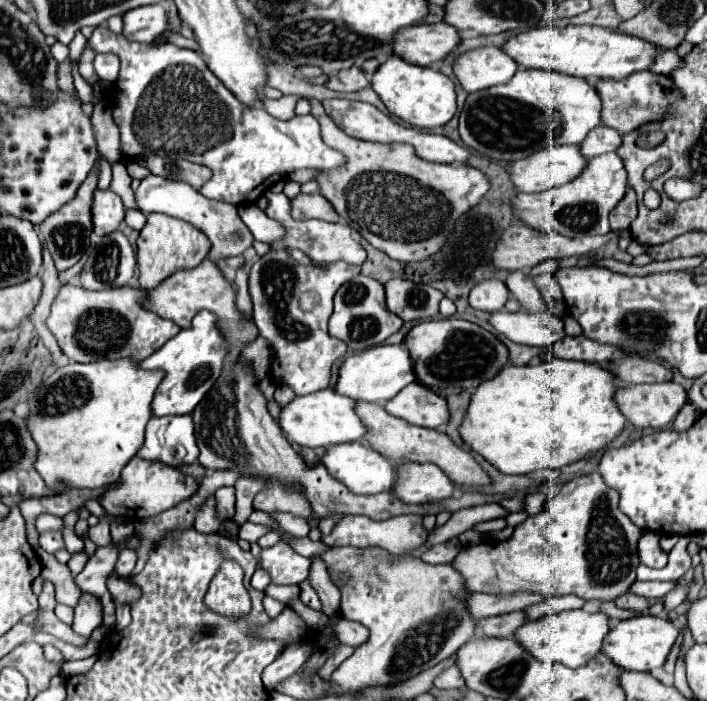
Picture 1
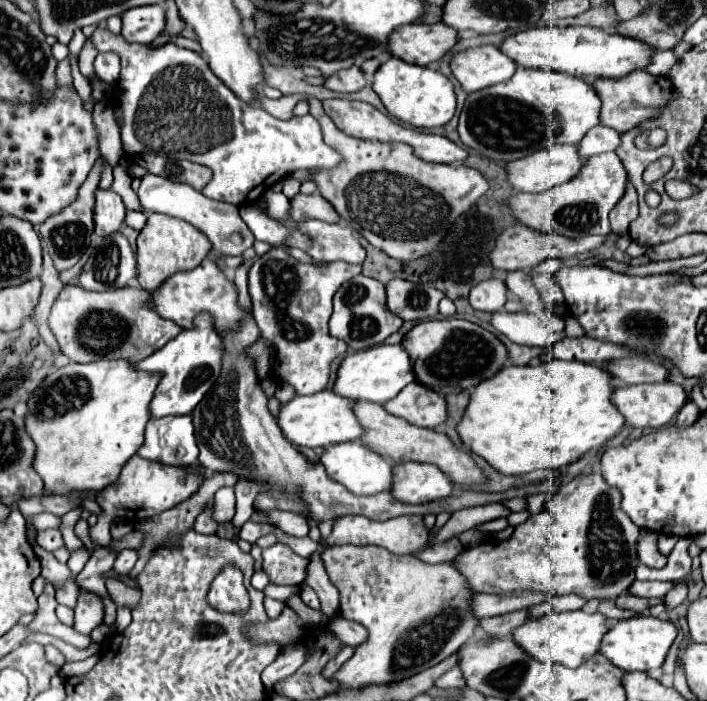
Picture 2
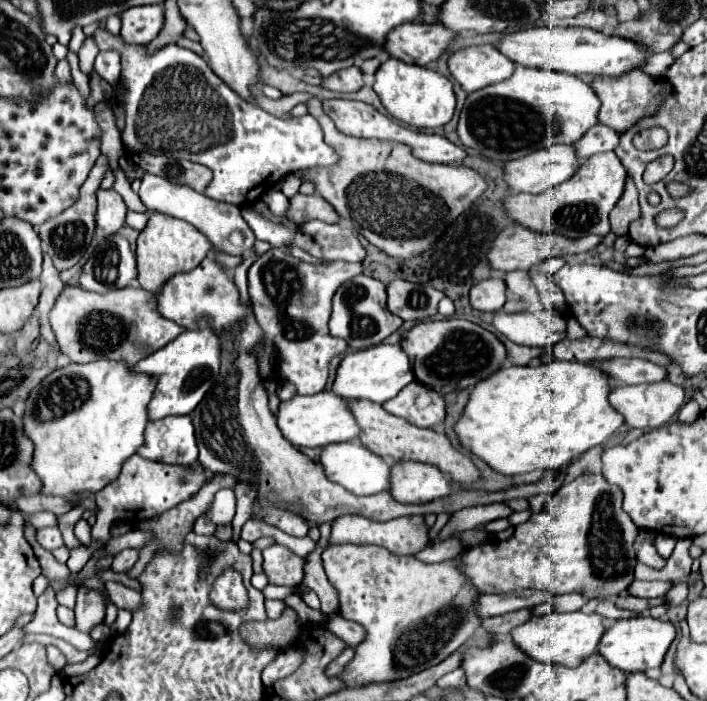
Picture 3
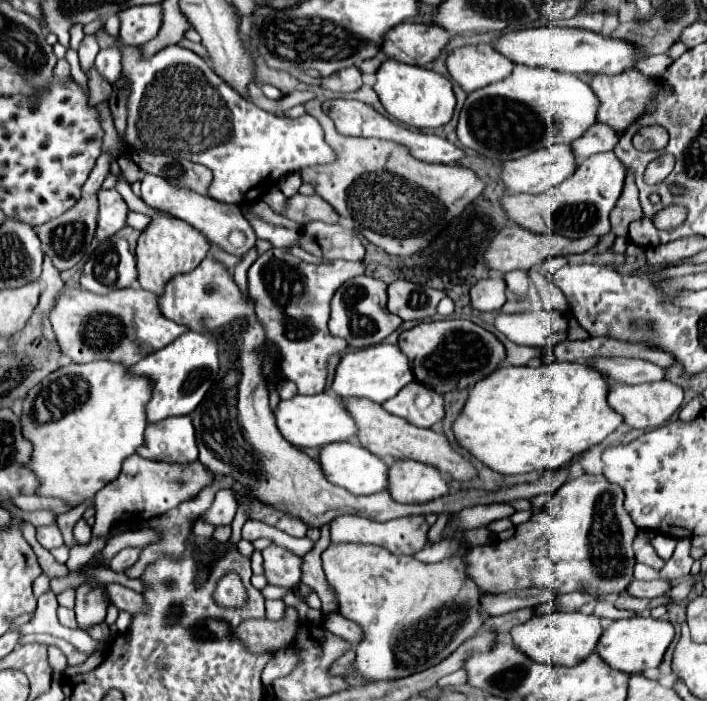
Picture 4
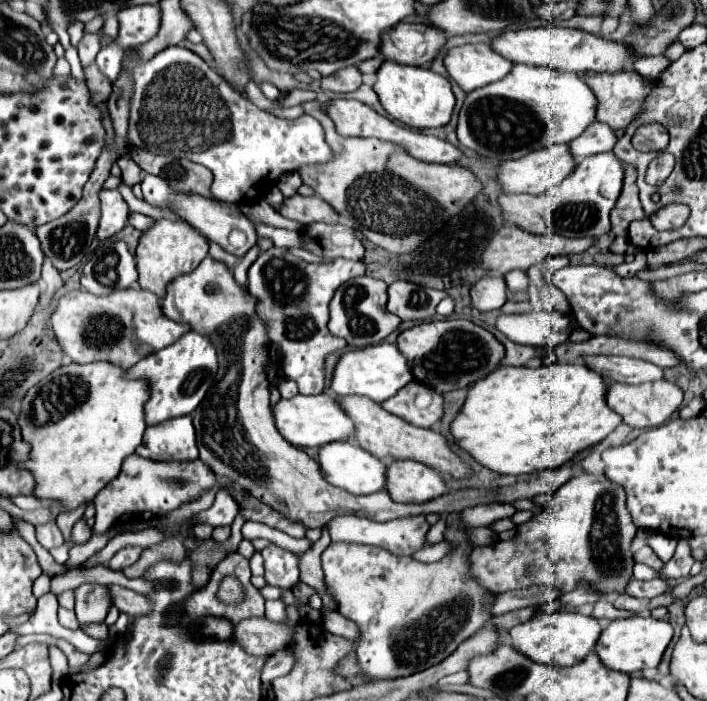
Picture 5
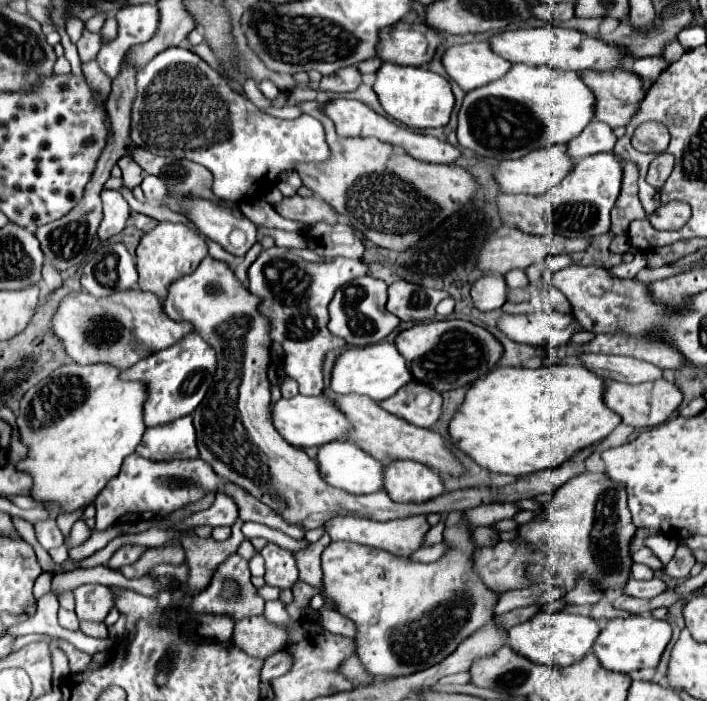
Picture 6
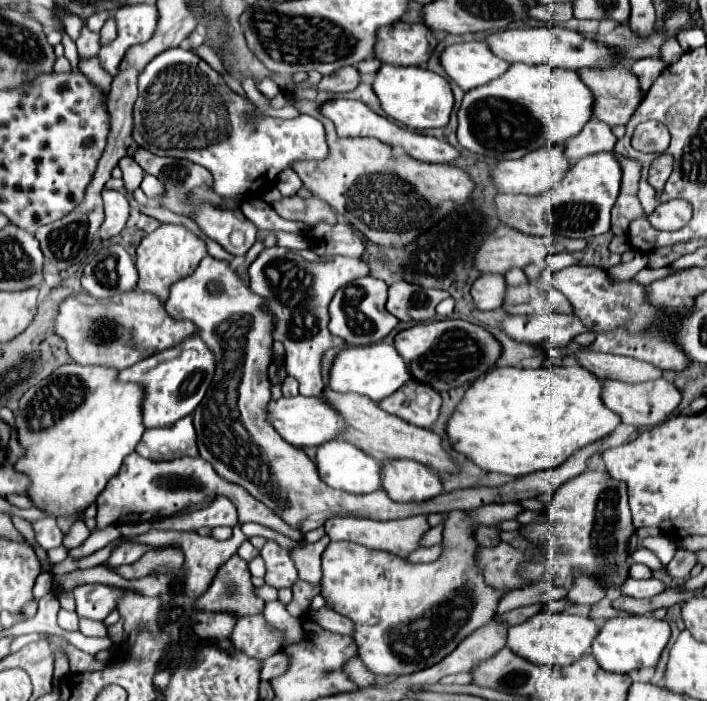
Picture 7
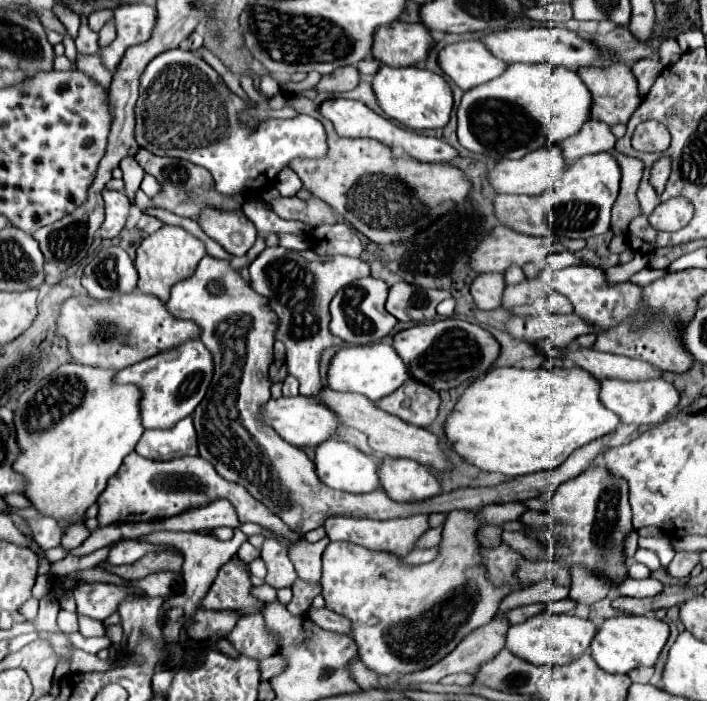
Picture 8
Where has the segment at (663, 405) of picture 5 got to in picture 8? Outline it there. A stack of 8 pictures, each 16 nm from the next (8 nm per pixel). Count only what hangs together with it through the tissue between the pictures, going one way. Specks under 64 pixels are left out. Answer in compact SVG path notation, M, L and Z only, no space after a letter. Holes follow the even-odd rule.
M664 378L656 380L644 380L644 382L624 382L624 380L602 380L602 392L600 392L602 404L620 416L624 424L634 426L654 426L662 422L680 402L680 392L674 388L674 384L666 382Z

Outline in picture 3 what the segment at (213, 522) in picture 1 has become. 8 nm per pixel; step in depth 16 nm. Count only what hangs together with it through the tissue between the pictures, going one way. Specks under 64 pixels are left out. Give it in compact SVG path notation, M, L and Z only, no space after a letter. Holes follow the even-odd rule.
M202 512L196 522L194 522L193 531L196 534L210 536L213 535L217 526L208 519L208 512Z

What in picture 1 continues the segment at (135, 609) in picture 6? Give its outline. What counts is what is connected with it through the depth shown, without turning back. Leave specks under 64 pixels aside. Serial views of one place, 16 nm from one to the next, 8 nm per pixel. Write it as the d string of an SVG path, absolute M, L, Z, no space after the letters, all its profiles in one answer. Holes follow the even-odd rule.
M115 571L112 572L112 575L108 578L108 588L110 588L110 594L112 594L112 598L114 598L116 602L126 602L126 604L130 604L130 602L134 602L136 598L142 596L142 588L124 582Z

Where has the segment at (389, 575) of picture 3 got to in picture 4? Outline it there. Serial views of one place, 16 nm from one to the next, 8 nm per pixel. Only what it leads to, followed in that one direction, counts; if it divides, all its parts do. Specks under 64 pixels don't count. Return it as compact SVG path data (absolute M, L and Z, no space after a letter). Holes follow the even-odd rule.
M330 544L322 552L322 566L328 584L338 596L338 612L364 628L364 642L358 644L356 658L352 662L354 670L342 676L344 680L350 684L368 684L412 676L426 670L426 660L428 668L440 664L444 658L456 652L460 644L470 640L478 628L482 628L484 616L476 616L476 596L482 596L482 592L472 584L472 580L466 578L462 562L464 552L466 548L436 564L424 564L414 560L414 556L396 556L386 548L362 544Z

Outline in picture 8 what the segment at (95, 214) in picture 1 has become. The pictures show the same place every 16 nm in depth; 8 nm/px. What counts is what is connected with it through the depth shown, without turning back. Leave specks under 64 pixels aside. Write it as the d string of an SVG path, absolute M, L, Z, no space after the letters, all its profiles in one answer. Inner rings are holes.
M104 190L104 204L106 204L106 220L100 226L100 236L102 238L114 238L120 234L120 230L126 224L128 212L130 212L130 202L124 192L116 190Z

